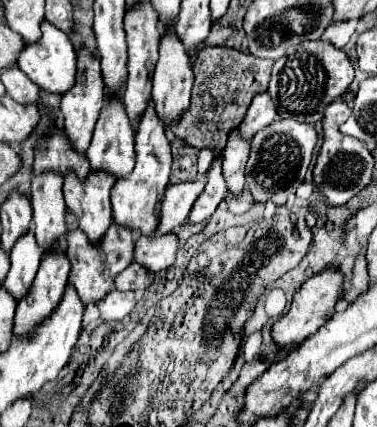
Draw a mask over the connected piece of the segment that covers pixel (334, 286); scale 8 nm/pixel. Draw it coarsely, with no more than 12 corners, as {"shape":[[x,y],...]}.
{"shape":[[325,269],[301,285],[271,325],[291,351],[329,321],[343,275]]}

